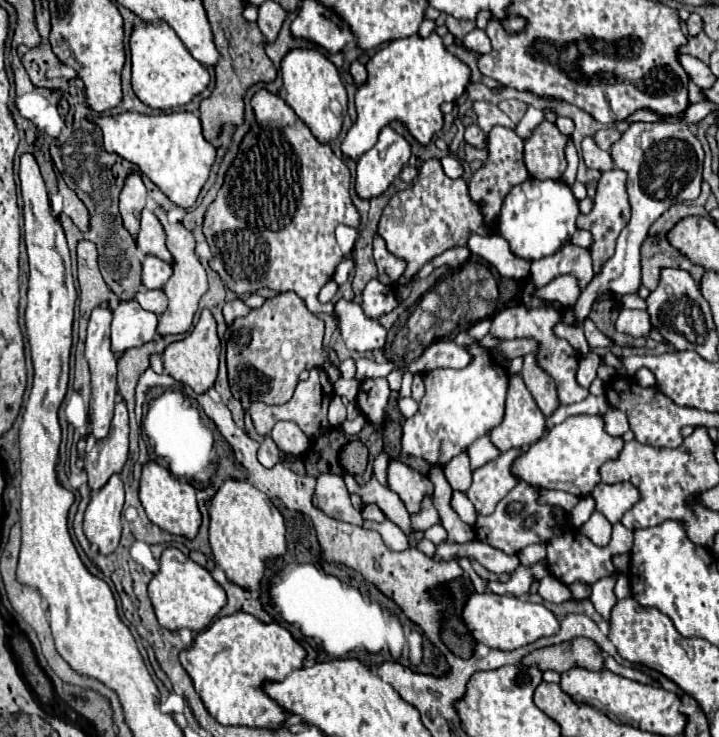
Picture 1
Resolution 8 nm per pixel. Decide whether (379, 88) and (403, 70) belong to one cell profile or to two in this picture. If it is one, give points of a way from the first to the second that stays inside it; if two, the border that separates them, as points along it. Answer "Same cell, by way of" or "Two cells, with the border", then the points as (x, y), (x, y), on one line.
Same cell, by way of (382, 80)

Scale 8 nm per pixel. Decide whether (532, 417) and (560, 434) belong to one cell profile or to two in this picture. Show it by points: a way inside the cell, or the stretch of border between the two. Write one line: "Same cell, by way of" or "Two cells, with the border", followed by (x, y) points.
Two cells, with the border (523, 451), (539, 441), (546, 432)

